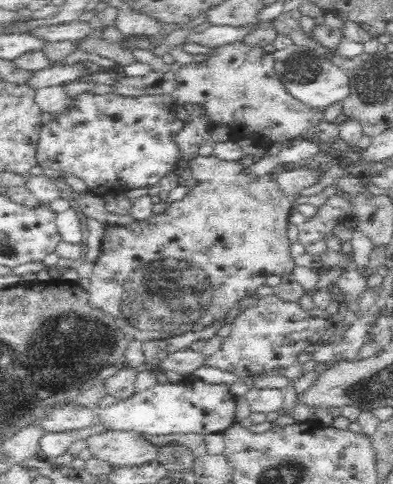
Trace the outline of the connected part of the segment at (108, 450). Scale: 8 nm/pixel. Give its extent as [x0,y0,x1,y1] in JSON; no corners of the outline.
[88,431,159,468]

